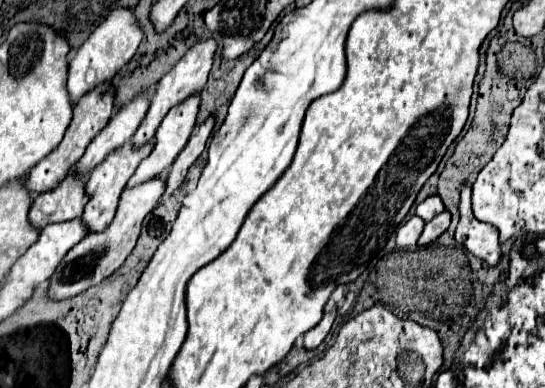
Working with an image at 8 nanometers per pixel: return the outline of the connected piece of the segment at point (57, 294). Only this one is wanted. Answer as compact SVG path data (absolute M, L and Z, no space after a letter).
M156 177L148 183L142 183L134 189L124 189L120 203L118 203L118 211L114 221L108 225L106 231L102 233L88 233L76 247L72 247L68 251L68 255L60 261L60 267L56 267L52 279L50 279L50 287L48 287L48 297L50 299L68 299L68 297L76 297L82 291L90 289L92 283L100 283L102 279L106 279L108 275L112 275L130 255L130 251L136 245L136 239L140 235L140 227L144 217L158 205L160 197L164 191L164 181L162 177Z

